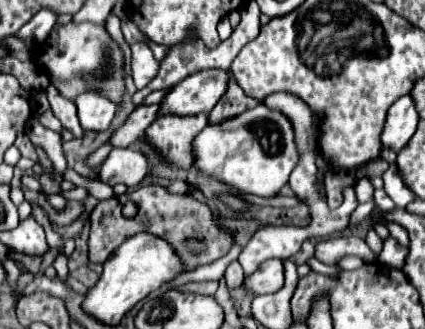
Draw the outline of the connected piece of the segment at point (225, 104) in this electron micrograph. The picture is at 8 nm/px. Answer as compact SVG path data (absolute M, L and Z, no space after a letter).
M230 83L230 91L226 91L226 95L210 111L210 123L218 125L226 119L238 117L248 109L254 109L256 105L258 103L254 103L254 99L246 99L246 95L242 95L242 89L238 87L238 83Z

